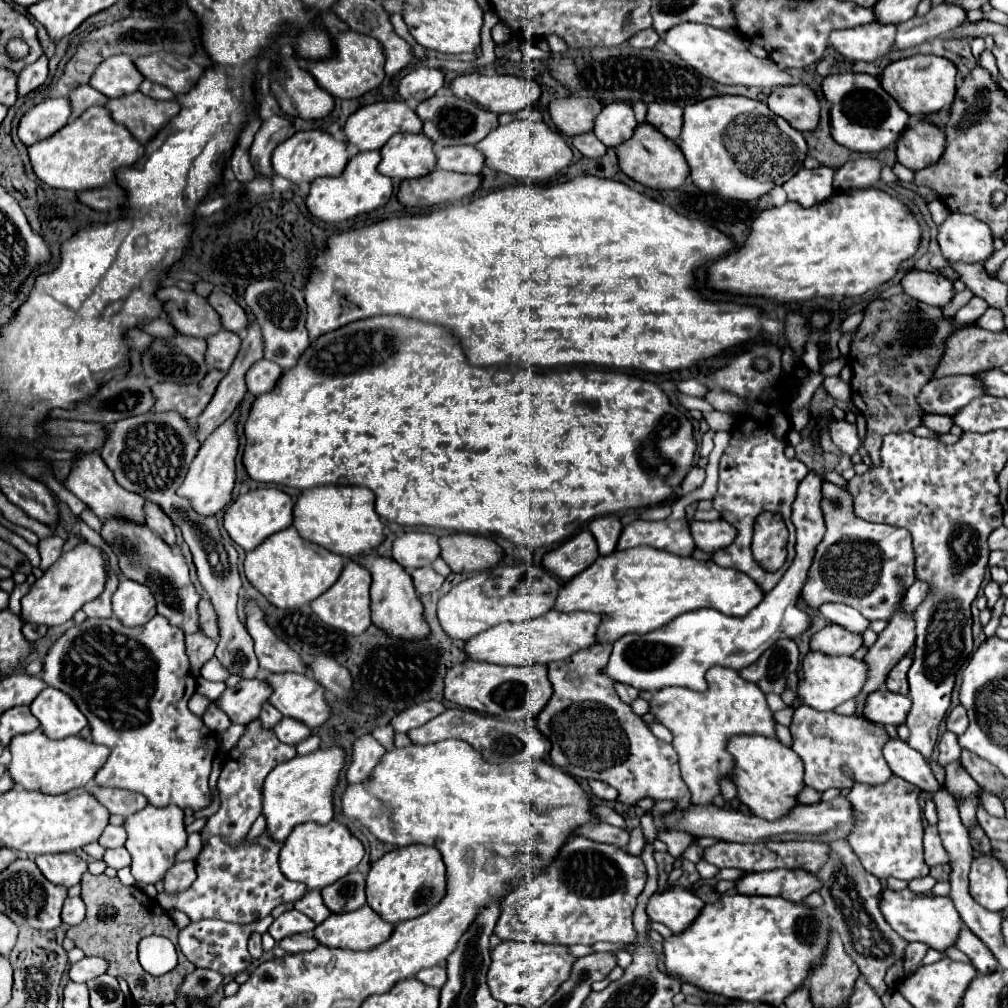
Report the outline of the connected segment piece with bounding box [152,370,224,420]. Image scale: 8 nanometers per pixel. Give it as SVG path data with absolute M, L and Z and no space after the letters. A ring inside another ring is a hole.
M210 370L206 374L204 382L200 382L196 386L180 386L174 382L152 384L152 396L156 398L152 412L174 410L182 418L192 420L206 408L206 404L214 396L216 386L222 378L224 378L224 374L220 370Z

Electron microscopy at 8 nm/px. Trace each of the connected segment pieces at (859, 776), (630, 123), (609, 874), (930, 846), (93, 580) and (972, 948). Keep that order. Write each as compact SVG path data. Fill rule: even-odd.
M798 706L790 724L792 750L804 762L804 782L814 790L828 788L852 788L854 782L884 784L892 770L882 756L882 746L888 734L882 726L868 722L864 716L840 716L836 712L816 712L808 706ZM844 766L850 768L852 776L844 774Z
M612 102L598 114L594 134L608 148L616 148L632 138L636 126L638 122L634 118L632 106L628 102Z
M572 836L572 838L568 838L568 844L562 846L560 856L554 858L552 866L548 866L546 870L542 870L538 876L534 876L532 880L528 880L520 888L512 890L502 900L502 916L500 916L500 920L498 920L496 928L494 928L494 934L500 940L524 940L526 942L526 938L530 938L532 942L550 942L550 944L566 944L566 946L572 946L572 944L596 944L596 942L602 942L602 940L632 944L636 940L636 930L632 926L632 912L636 908L636 900L638 900L640 892L644 890L644 884L646 884L646 868L644 868L644 862L638 856L632 856L632 854L620 850L618 846L612 846L612 844L600 844L600 842L582 838L582 836Z
M926 826L924 834L924 862L932 868L938 864L948 864L948 852L940 842L940 834L936 826Z
M88 542L78 544L74 550L62 554L30 588L30 592L22 598L22 612L20 620L24 624L46 624L60 626L68 622L76 610L82 608L84 602L98 598L104 590L106 582L106 568L102 560L102 552L98 546Z
M962 926L962 930L960 930L958 940L956 940L954 946L960 952L964 952L970 958L970 962L974 964L974 968L978 972L982 972L982 974L990 974L990 972L994 972L994 966L998 966L994 954L966 926Z

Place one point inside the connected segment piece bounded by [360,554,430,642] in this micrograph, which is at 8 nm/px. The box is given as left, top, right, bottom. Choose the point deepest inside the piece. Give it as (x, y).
(396, 608)

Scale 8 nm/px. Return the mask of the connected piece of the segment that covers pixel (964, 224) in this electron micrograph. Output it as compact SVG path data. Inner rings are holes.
M952 212L938 230L938 244L948 260L978 262L992 254L992 232L986 222Z

